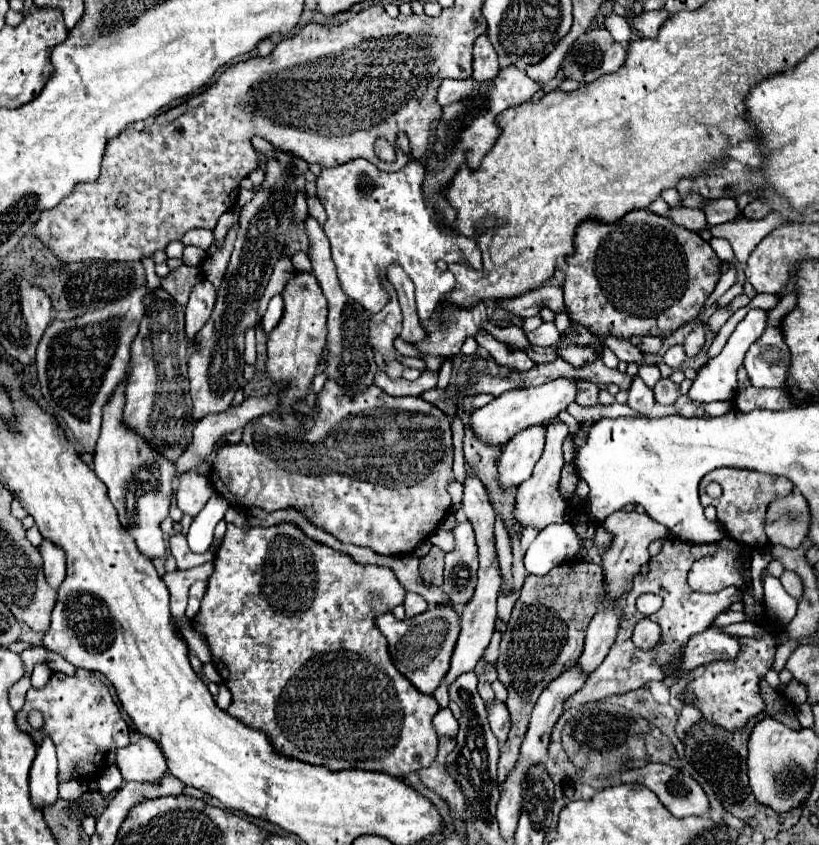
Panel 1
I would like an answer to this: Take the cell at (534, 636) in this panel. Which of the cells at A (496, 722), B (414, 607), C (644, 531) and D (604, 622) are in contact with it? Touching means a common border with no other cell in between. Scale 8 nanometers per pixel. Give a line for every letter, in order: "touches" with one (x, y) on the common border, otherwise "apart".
A: touches (510, 721)
B: apart
C: touches (603, 585)
D: touches (585, 635)

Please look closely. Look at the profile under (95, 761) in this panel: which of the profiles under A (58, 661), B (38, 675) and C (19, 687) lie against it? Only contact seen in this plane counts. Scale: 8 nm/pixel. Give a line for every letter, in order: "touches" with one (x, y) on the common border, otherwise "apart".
A: touches (64, 672)
B: touches (44, 684)
C: touches (24, 700)

